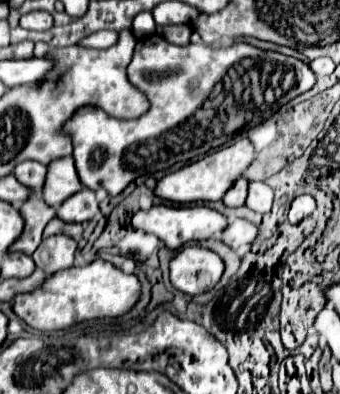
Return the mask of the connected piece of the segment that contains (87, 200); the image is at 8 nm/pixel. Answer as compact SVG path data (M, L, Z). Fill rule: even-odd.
M83 188L57 208L57 218L65 222L89 222L97 212L99 212L99 202L95 198L95 192Z

